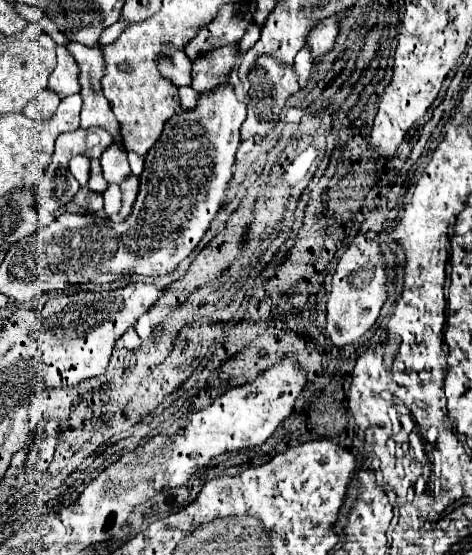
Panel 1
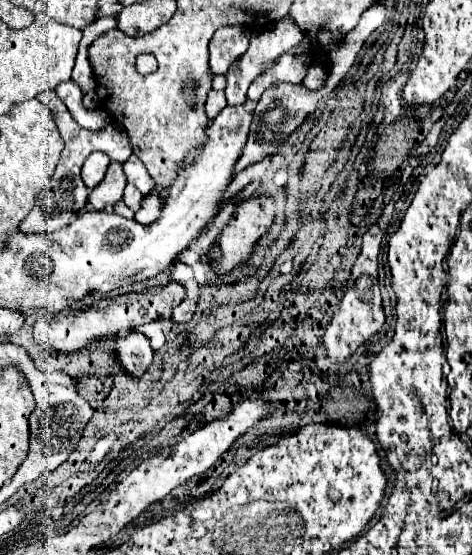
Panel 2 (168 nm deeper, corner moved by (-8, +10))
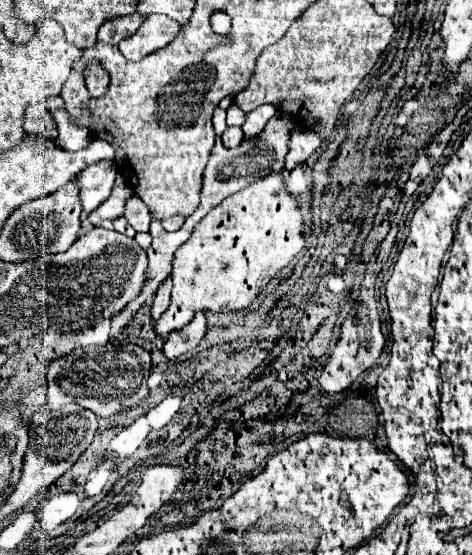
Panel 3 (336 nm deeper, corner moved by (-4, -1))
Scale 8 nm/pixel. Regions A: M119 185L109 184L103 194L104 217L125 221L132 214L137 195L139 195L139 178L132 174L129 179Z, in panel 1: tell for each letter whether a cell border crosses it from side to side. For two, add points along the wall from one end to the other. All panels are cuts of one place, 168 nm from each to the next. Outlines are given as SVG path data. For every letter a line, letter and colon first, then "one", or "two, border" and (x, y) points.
A: two, border (120, 187), (121, 206), (116, 218)

